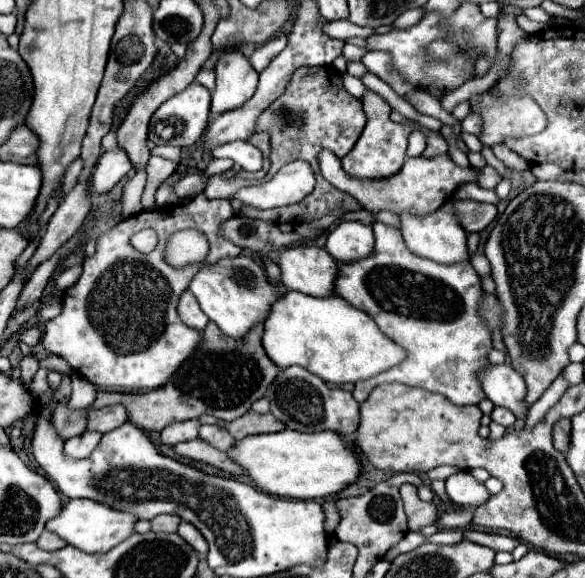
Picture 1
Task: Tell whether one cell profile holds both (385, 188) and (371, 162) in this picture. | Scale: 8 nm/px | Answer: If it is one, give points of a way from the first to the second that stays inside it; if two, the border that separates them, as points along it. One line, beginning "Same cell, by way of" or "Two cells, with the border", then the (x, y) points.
Two cells, with the border (340, 158), (343, 172), (346, 172), (346, 175), (354, 179), (361, 179), (362, 181), (375, 181), (389, 179), (397, 175), (404, 166), (407, 156)

